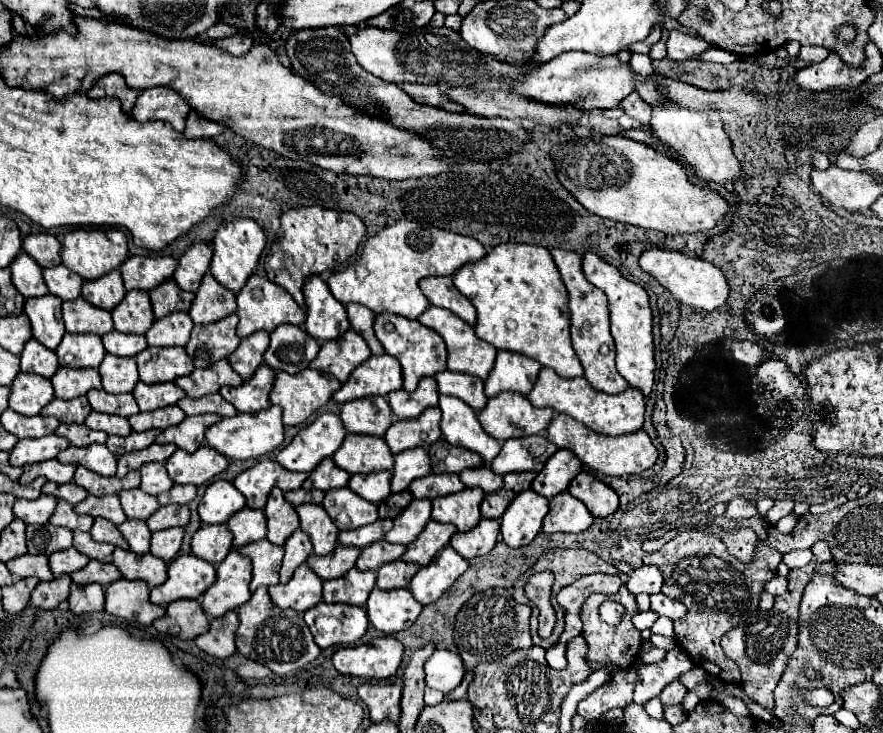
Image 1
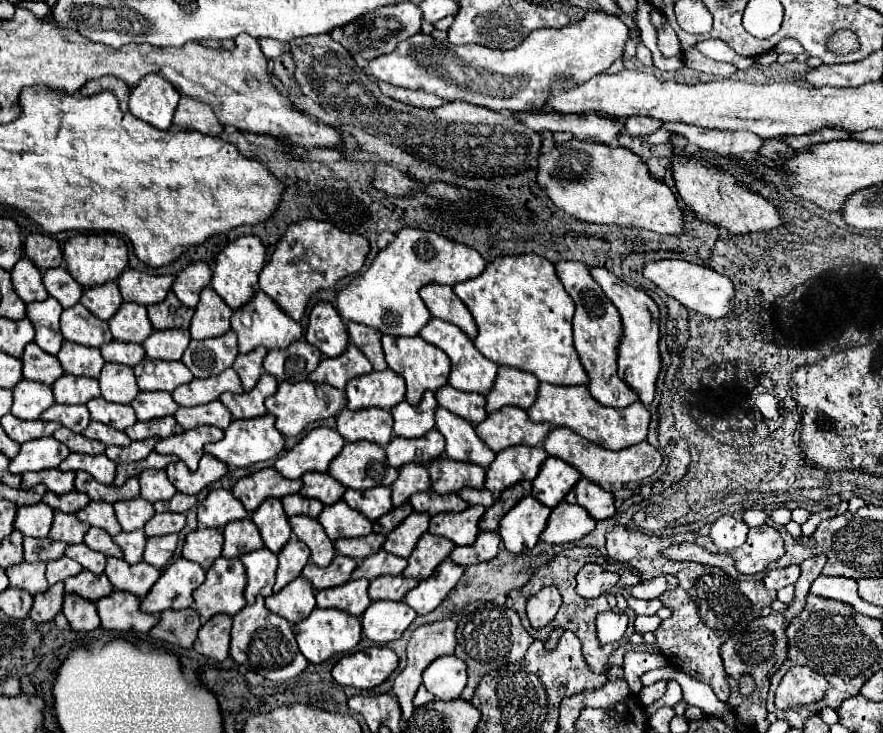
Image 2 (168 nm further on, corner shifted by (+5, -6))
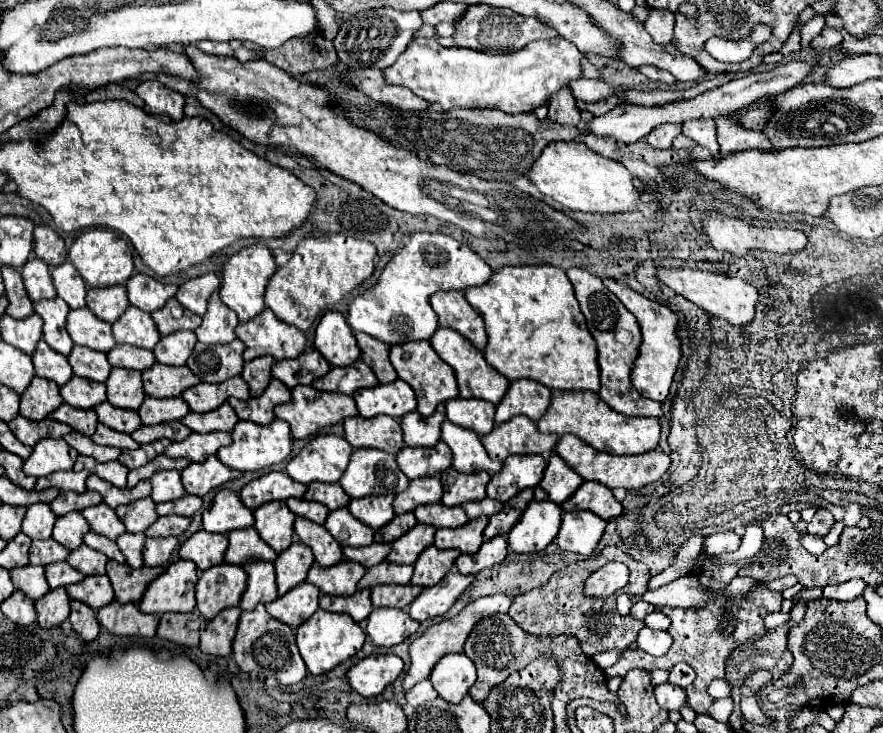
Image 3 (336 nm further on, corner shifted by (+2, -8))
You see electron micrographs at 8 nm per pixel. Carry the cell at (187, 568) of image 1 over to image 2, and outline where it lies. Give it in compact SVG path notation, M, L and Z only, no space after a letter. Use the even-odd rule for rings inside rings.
M188 559L174 561L140 601L140 609L158 615L166 609L188 609L194 603L194 589L204 583L204 569Z

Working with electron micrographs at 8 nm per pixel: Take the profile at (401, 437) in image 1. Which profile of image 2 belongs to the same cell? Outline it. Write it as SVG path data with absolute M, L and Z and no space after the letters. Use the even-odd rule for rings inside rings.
M432 429L422 439L394 437L394 441L390 441L386 447L386 457L394 469L400 469L406 463L428 465L430 461L438 459L442 455L442 451L444 451L442 435L436 429Z

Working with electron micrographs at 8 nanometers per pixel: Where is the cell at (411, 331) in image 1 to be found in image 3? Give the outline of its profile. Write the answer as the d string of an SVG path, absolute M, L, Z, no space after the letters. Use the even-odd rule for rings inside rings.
M409 341L409 343L401 343L401 345L393 345L391 347L391 361L393 361L393 367L395 367L399 379L409 383L411 389L415 391L417 411L421 415L427 417L435 411L437 403L445 403L447 399L459 397L453 369L435 353L435 349L431 349L429 341Z

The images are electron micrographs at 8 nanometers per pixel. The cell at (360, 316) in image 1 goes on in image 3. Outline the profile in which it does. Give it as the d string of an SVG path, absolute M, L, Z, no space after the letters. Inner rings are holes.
M355 333L355 339L357 339L357 345L361 349L361 359L373 369L379 383L395 381L397 373L389 361L389 349L391 347L379 339L365 335L365 333Z

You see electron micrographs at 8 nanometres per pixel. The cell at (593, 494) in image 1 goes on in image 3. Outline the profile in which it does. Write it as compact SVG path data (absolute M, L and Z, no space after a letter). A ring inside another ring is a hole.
M585 481L571 497L575 509L587 509L595 515L599 515L601 519L609 521L613 517L619 517L623 507L621 503L613 497L611 489L607 489L605 485L597 483L597 481Z

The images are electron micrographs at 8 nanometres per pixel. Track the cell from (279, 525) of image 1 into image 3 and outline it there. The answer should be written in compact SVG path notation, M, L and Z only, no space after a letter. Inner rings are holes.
M285 501L265 503L253 515L255 515L255 529L269 547L281 553L293 543L295 515L285 507Z

